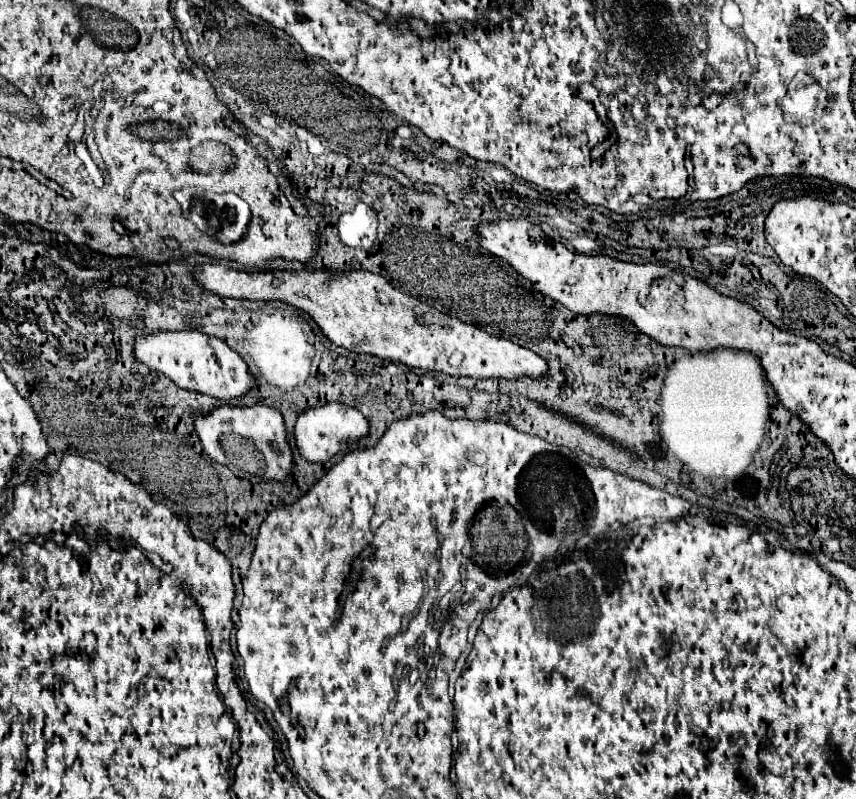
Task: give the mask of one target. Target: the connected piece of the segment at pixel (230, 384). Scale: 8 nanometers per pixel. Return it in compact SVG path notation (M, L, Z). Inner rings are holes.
M156 332L144 338L136 338L134 346L136 358L150 368L164 372L180 388L208 394L222 402L240 398L256 386L256 376L250 374L248 364L238 352L234 352L226 342L202 334L202 332Z

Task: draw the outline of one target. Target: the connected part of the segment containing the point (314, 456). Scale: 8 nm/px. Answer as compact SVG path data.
M326 404L320 408L310 408L298 416L294 434L296 434L296 446L300 454L308 462L328 462L338 452L346 450L346 446L354 440L362 440L368 436L370 426L368 420L352 406L346 404Z

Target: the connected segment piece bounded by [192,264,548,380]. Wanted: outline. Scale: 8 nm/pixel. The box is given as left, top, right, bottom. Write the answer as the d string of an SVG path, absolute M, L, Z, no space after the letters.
M204 264L192 274L196 282L218 296L246 300L280 300L292 304L320 326L322 334L350 352L366 352L382 360L400 362L408 368L434 370L452 376L472 378L548 378L548 364L532 350L510 340L490 336L488 332L440 314L428 304L392 288L388 280L372 272L238 272L222 264Z

